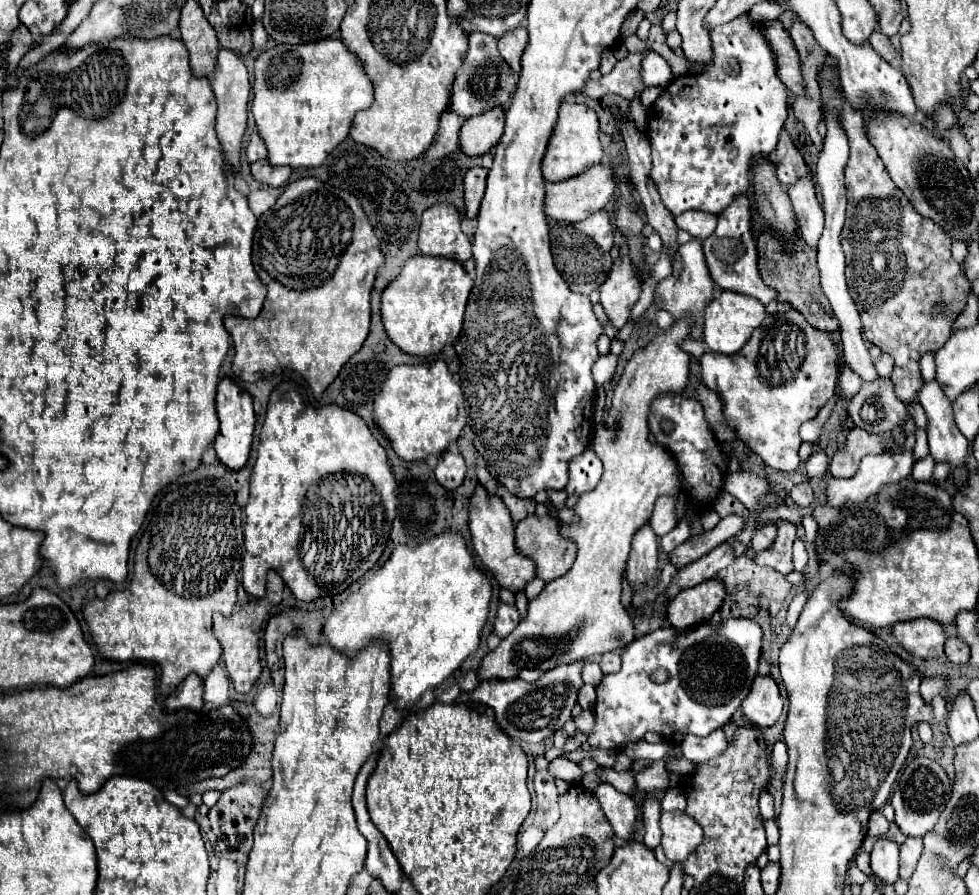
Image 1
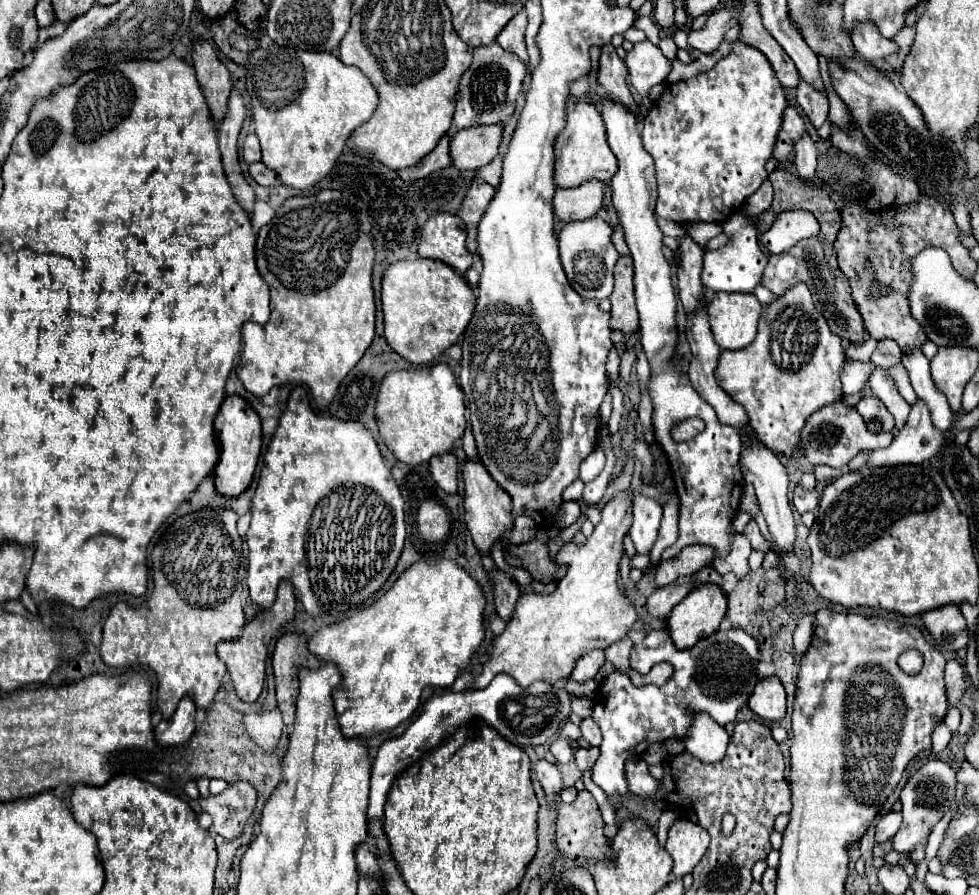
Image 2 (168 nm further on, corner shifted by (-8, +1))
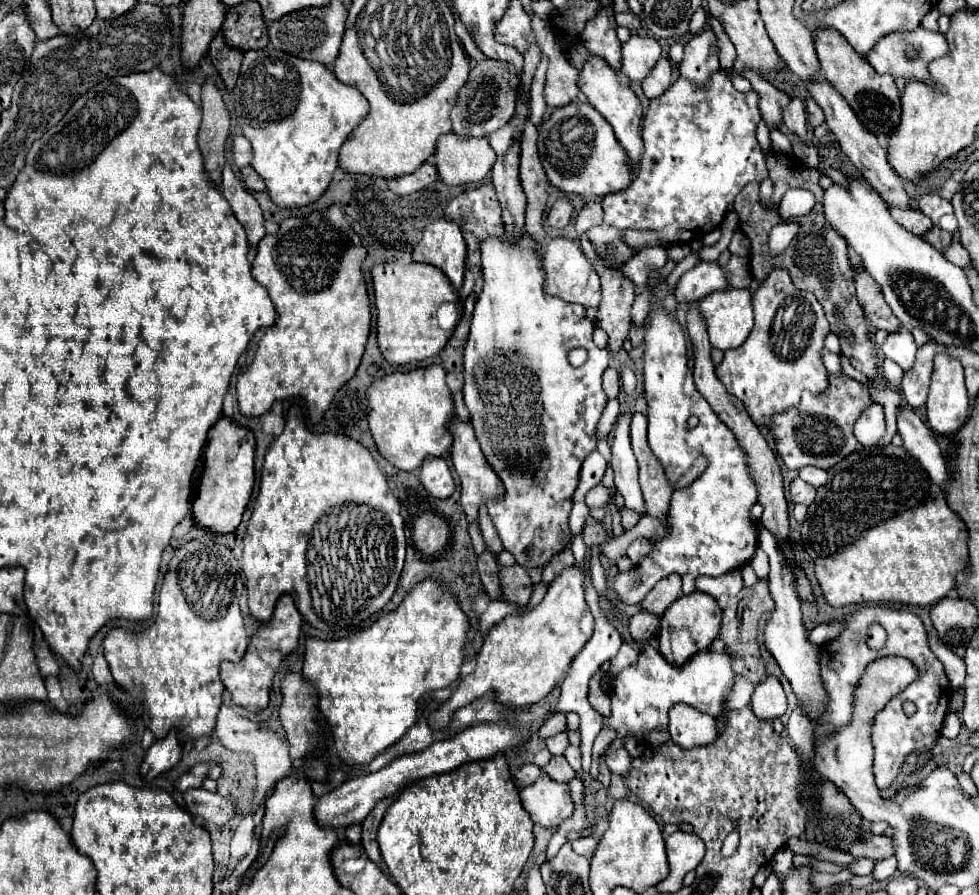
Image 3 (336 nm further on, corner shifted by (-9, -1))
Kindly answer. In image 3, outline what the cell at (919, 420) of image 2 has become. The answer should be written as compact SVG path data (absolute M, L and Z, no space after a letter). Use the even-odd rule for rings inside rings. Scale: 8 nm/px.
M928 341L924 347L918 349L912 369L906 371L902 377L902 393L908 401L908 405L912 405L914 409L920 409L926 405L936 353L938 353L938 343Z

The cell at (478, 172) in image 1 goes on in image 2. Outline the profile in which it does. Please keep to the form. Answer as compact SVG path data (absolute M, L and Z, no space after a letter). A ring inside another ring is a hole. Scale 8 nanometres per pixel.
M477 175L473 179L463 203L461 203L459 213L457 213L465 221L465 227L467 227L467 249L471 253L475 253L475 249L477 249L477 241L475 241L477 225L479 225L489 201L491 201L493 193L495 193L495 189Z

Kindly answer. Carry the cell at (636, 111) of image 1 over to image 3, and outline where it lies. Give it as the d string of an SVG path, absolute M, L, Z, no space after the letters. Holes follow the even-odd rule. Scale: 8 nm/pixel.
M632 35L626 43L622 43L622 73L632 81L642 81L654 63L660 59L660 45L654 37Z

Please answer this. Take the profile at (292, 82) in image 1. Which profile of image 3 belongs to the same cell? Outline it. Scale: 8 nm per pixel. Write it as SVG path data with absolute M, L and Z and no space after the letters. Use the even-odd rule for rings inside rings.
M260 49L246 51L240 67L240 77L232 89L234 95L234 121L242 135L252 143L252 169L262 175L270 199L280 209L296 209L316 203L328 189L332 173L338 167L338 151L352 129L366 117L366 97L354 89L338 83L334 73L320 63L290 57L282 51Z

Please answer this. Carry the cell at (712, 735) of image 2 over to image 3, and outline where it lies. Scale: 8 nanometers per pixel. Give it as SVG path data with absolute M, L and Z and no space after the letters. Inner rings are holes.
M678 703L668 711L668 733L672 741L684 749L708 745L718 735L716 719L712 715L700 713L684 703Z

